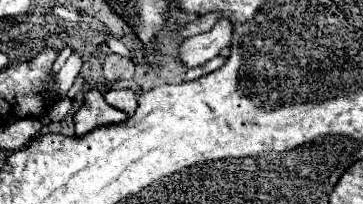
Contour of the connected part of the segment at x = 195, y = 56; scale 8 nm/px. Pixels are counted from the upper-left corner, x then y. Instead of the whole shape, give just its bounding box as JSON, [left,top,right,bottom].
[178,19,232,69]

